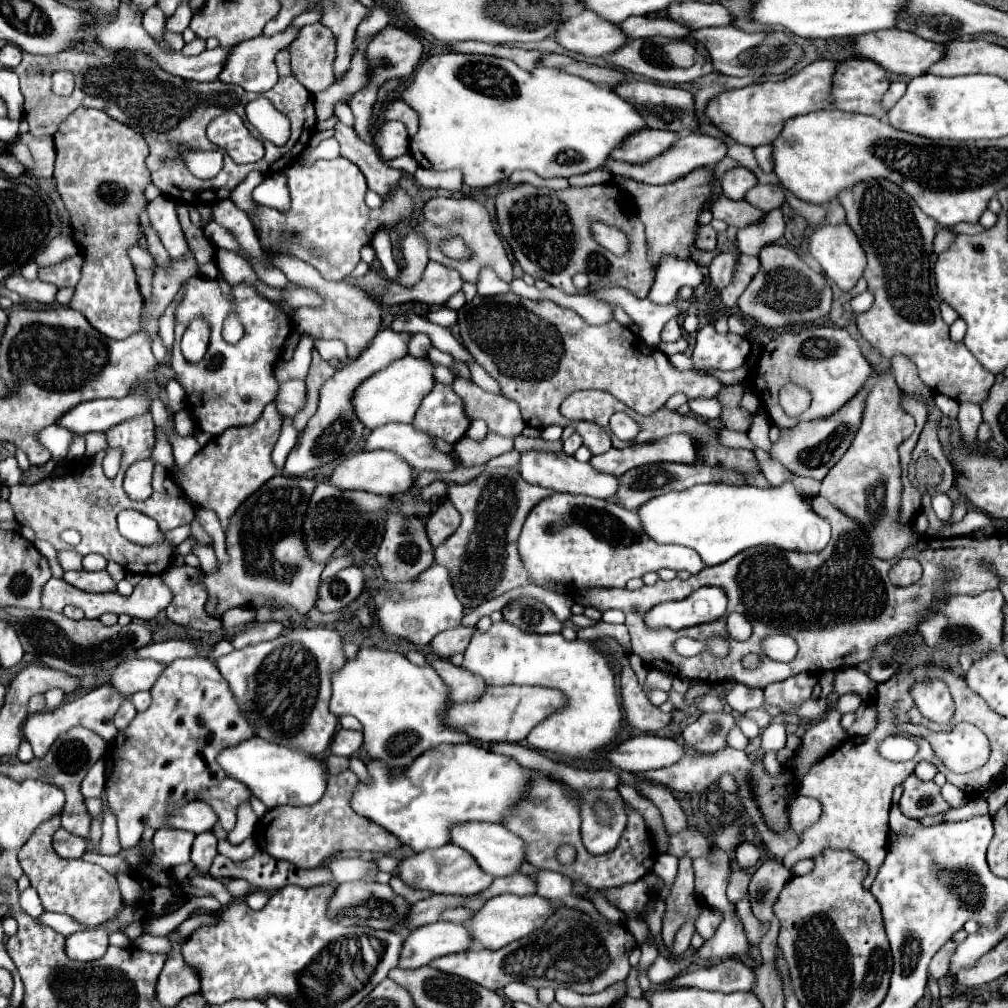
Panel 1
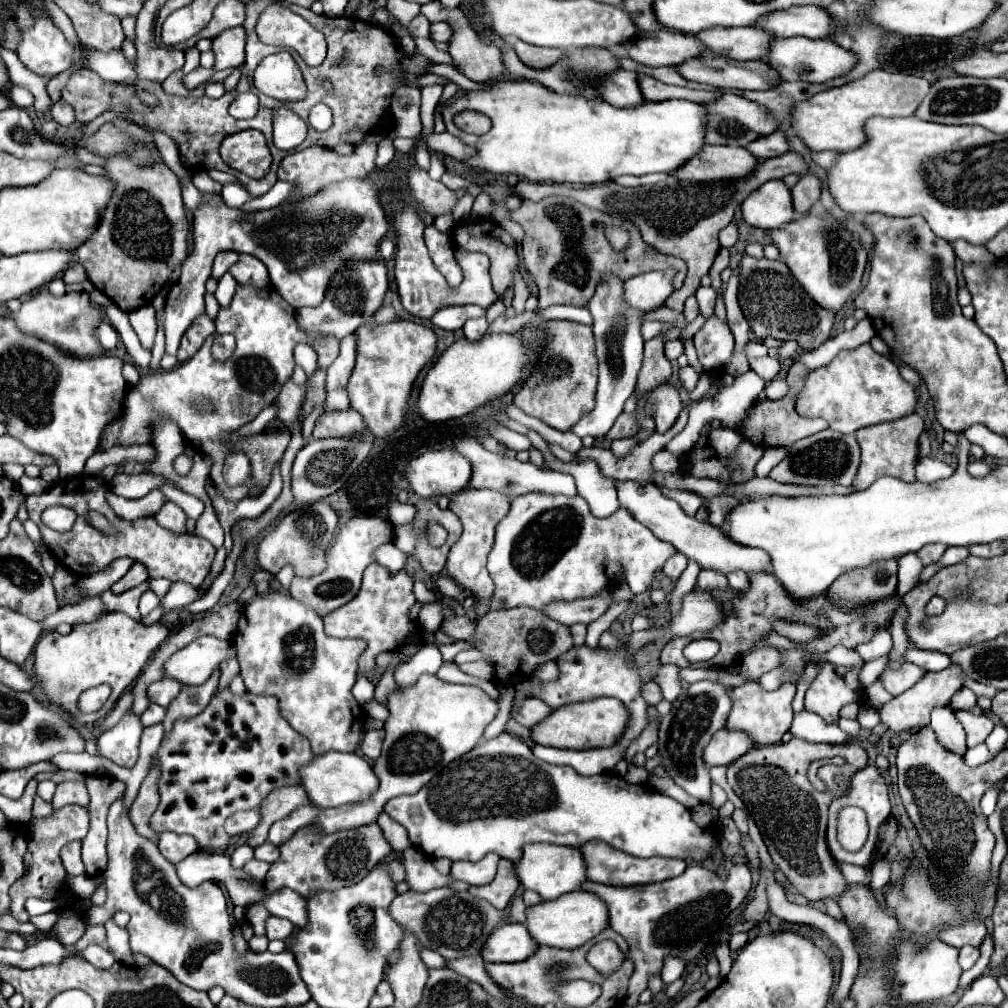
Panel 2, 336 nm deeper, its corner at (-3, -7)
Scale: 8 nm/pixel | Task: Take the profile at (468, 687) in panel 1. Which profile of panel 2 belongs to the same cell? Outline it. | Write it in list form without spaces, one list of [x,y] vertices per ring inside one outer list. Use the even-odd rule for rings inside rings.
[[[528,698],[522,702],[518,714],[512,718],[526,728],[534,728],[536,724],[540,724],[550,714],[552,714],[552,708],[548,704],[544,704],[540,698]]]

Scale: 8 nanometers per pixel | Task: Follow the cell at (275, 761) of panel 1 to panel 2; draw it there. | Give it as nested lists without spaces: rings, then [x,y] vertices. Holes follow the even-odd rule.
[[[328,752],[322,756],[314,756],[314,760],[308,766],[304,766],[304,770],[300,770],[300,776],[302,776],[302,786],[308,790],[308,796],[320,808],[364,802],[378,788],[378,778],[372,770],[372,764],[358,754],[346,754],[346,752]]]

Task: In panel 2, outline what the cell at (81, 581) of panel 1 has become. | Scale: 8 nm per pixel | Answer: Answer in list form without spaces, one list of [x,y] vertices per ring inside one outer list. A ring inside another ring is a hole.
[[[134,562],[132,568],[128,570],[128,574],[126,574],[122,580],[118,580],[110,590],[112,590],[114,594],[122,594],[122,592],[126,592],[126,590],[130,590],[130,588],[142,584],[142,582],[148,580],[148,578],[150,578],[150,576],[148,576],[146,566],[140,564],[140,562]]]

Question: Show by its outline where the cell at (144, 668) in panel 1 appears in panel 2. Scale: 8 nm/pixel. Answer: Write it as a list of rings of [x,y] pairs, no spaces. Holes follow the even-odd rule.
[[[200,636],[186,648],[178,650],[170,662],[166,662],[166,676],[176,678],[188,686],[198,686],[206,682],[224,660],[234,656],[236,646],[232,640]]]

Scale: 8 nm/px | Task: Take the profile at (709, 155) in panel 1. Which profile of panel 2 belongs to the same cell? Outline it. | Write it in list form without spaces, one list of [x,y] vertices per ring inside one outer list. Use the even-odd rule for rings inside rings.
[[[774,132],[770,136],[758,138],[756,142],[746,146],[748,150],[752,150],[752,154],[756,154],[756,158],[774,158],[774,156],[782,156],[790,150],[790,144],[784,136],[784,132]]]

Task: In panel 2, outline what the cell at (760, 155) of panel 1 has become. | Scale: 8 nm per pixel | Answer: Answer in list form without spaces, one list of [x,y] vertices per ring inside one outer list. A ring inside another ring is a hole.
[[[833,151],[811,152],[812,161],[825,169],[829,169],[835,163],[838,153]]]

